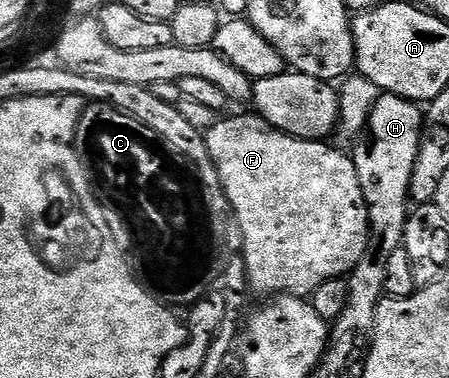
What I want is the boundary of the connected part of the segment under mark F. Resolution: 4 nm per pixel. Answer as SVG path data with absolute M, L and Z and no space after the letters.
M258 114L235 115L232 119L223 119L227 117L216 118L210 127L206 128L205 136L209 157L216 163L217 173L220 175L220 183L223 186L223 192L230 203L230 210L233 212L233 219L239 224L242 235L242 266L247 271L247 279L251 282L251 287L263 297L274 297L276 295L298 295L300 297L314 296L315 291L325 281L334 279L343 279L351 274L351 271L361 261L362 255L367 248L367 240L371 233L371 222L367 212L367 202L362 195L361 183L358 180L355 162L350 154L338 151L327 141L316 141L313 139L298 139L292 135L287 135L283 131L278 131L271 127Z

